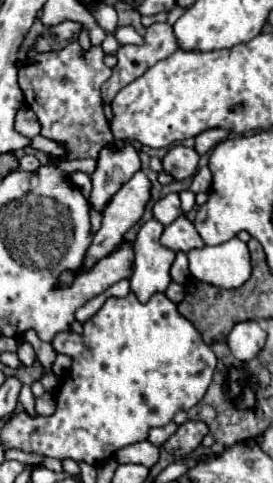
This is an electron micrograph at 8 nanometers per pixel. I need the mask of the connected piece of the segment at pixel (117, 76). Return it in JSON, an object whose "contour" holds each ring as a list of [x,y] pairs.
{"contour":[[[152,23],[144,35],[146,45],[124,45],[118,51],[118,65],[102,87],[102,99],[110,103],[114,95],[128,83],[142,77],[152,65],[170,57],[178,49],[178,39],[170,23]]]}

